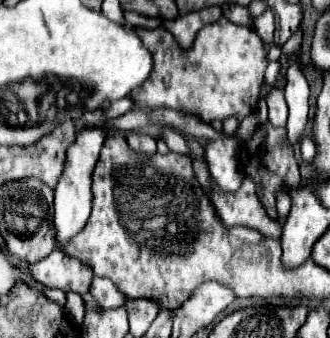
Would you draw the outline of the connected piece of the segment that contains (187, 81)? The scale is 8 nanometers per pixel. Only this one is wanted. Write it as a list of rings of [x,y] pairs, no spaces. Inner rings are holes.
[[[221,17],[219,21],[205,25],[189,49],[181,49],[175,37],[163,27],[135,27],[135,33],[139,33],[139,39],[153,57],[153,71],[145,85],[129,95],[133,109],[153,111],[167,107],[197,115],[203,123],[215,119],[225,121],[229,117],[241,121],[255,111],[267,61],[263,41],[249,27],[235,25]]]

